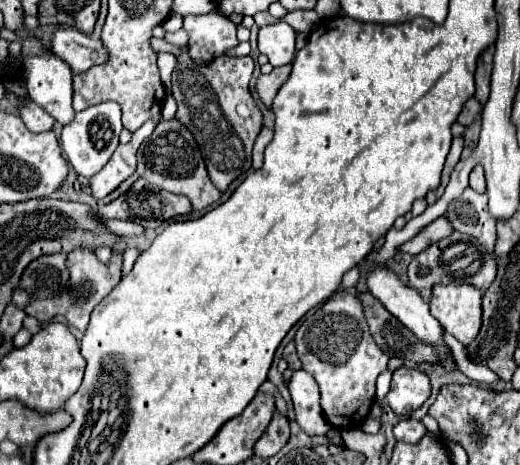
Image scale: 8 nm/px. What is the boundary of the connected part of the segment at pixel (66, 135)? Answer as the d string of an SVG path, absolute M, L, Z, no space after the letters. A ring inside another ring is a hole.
M99 103L95 107L89 107L85 111L79 111L67 127L63 127L61 133L61 147L71 163L71 167L77 171L77 175L93 177L93 173L101 171L101 167L109 161L115 147L119 145L119 133L121 133L121 109L115 103Z

